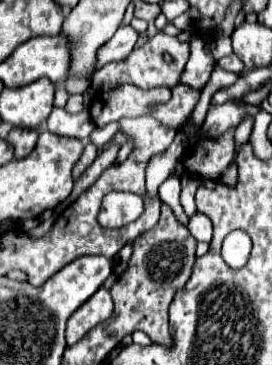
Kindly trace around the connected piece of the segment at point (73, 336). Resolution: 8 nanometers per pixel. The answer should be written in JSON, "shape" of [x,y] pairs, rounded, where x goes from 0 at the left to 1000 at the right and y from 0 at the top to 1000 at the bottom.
{"shape":[[[368,786],[250,879],[243,896],[246,945],[287,940],[320,912],[364,885],[401,874],[419,849],[419,830],[404,803]]]}

